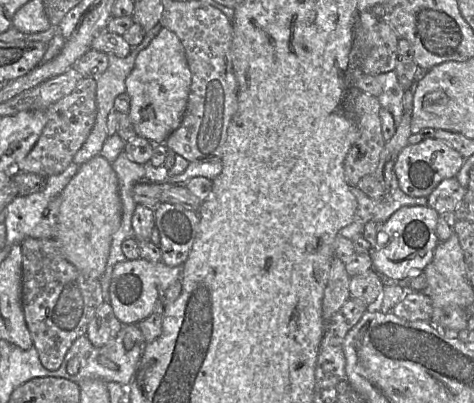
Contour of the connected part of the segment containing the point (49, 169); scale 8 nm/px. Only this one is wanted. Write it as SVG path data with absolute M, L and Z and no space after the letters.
M92 77L81 79L72 92L46 109L47 122L28 155L16 163L24 173L49 177L62 173L72 162L74 155L88 138L97 115L96 80Z

